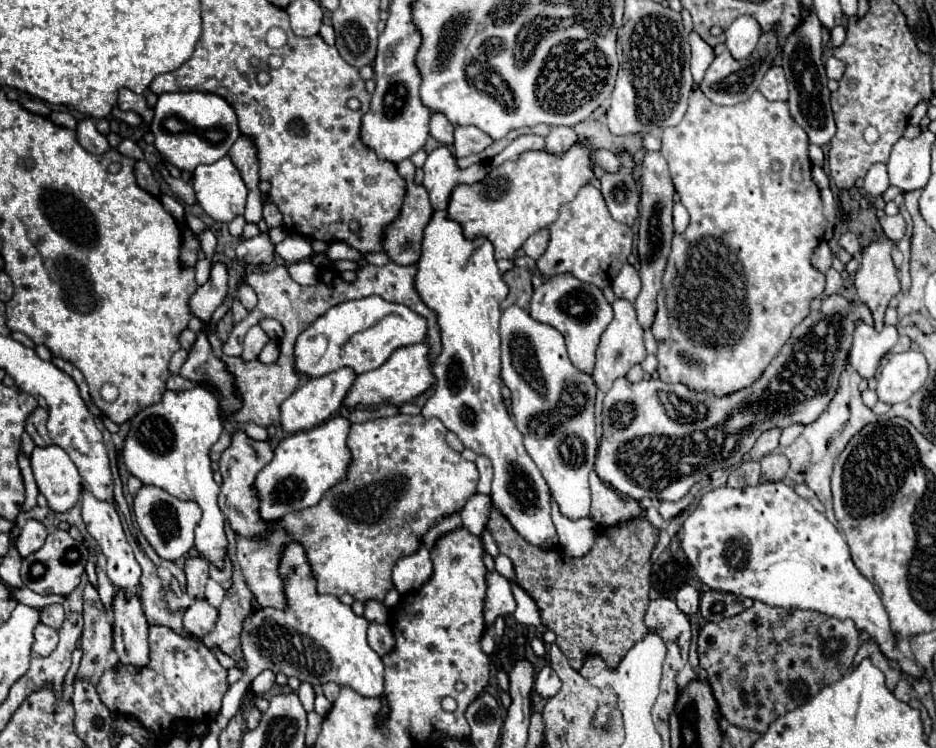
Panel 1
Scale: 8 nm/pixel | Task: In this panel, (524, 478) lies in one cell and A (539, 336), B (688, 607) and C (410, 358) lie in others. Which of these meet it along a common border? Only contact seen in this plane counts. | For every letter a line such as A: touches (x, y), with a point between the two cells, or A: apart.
A: touches (526, 450)
B: apart
C: touches (433, 377)

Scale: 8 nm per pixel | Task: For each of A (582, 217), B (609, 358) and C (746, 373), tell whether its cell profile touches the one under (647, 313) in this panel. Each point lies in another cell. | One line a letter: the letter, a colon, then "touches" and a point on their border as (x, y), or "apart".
A: touches (635, 240)
B: touches (636, 318)
C: touches (661, 283)

